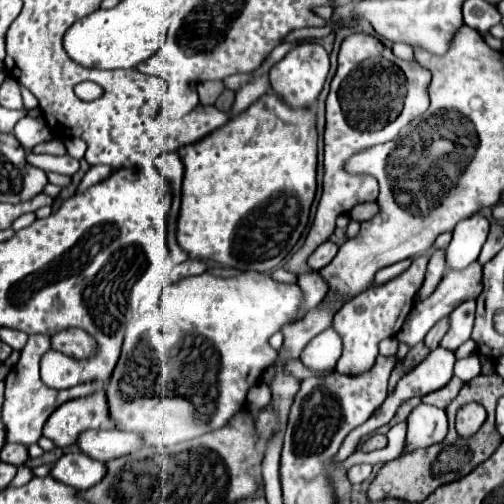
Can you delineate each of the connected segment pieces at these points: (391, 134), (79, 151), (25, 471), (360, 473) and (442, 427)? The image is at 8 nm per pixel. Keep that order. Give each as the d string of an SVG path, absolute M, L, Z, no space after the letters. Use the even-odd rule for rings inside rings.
M352 33L342 41L338 53L338 69L330 85L330 95L326 101L326 131L324 131L324 193L318 203L316 219L306 237L304 247L294 253L286 263L286 269L300 275L310 271L306 267L308 255L324 243L334 227L336 217L350 213L352 207L378 199L378 183L372 177L348 175L342 165L344 161L378 143L396 139L396 135L418 115L422 115L428 105L428 83L430 71L422 67L416 59L398 59L392 49L384 47L376 37L364 33Z
M68 139L66 141L66 149L68 149L68 155L70 157L82 159L84 153L86 153L86 143L82 139Z
M20 465L16 477L12 479L10 485L12 485L12 487L20 487L20 485L26 485L30 479L32 479L32 469L28 469L26 465Z
M354 465L348 469L348 479L352 483L362 483L364 479L368 479L372 473L372 465Z
M420 403L412 409L408 417L408 445L406 451L414 451L420 447L428 447L432 443L440 443L446 437L448 421L446 413L440 407Z

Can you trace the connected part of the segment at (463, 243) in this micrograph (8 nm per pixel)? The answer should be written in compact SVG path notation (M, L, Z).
M480 213L472 219L460 221L446 249L446 267L460 271L460 269L466 269L470 263L474 263L486 241L488 227L490 227L488 219Z

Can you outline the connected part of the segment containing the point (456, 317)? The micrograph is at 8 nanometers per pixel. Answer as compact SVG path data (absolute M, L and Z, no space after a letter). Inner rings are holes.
M476 301L462 303L460 307L456 307L456 309L452 311L448 333L446 333L444 339L440 341L444 349L456 351L462 343L466 343L466 341L472 337L474 315L476 315Z

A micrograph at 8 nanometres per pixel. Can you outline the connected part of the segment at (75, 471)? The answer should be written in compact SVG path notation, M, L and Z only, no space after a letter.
M74 451L74 453L62 455L54 463L50 475L70 487L86 491L88 487L94 487L96 483L100 483L106 473L108 473L106 463L100 463L84 455L82 451Z

